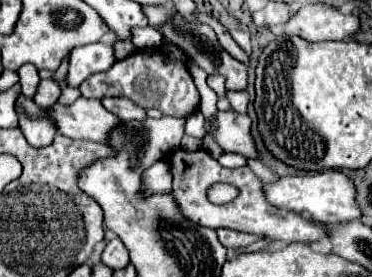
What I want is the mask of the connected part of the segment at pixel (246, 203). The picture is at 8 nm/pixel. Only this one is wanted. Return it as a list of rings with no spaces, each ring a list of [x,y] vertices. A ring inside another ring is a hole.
[[[178,148],[168,156],[168,164],[170,164],[170,172],[172,172],[172,196],[178,204],[178,210],[182,212],[182,216],[186,220],[190,220],[198,226],[232,228],[232,230],[240,230],[240,232],[262,234],[280,244],[316,242],[324,234],[324,230],[318,224],[314,224],[312,220],[306,220],[296,212],[288,212],[288,210],[280,210],[276,206],[272,206],[266,200],[266,194],[262,194],[264,192],[262,182],[252,174],[252,170],[248,166],[242,166],[236,170],[222,168],[218,164],[218,160],[212,158],[204,148],[194,150],[194,152]],[[216,182],[228,182],[228,184],[238,186],[240,196],[226,206],[216,206],[216,204],[208,202],[206,188]]]

